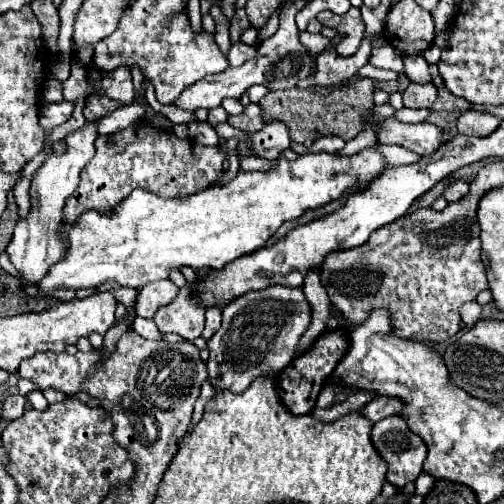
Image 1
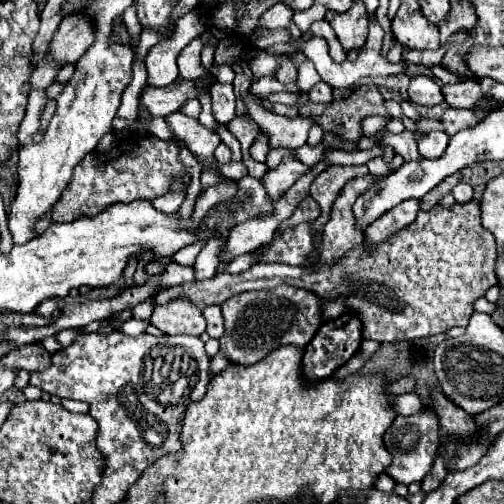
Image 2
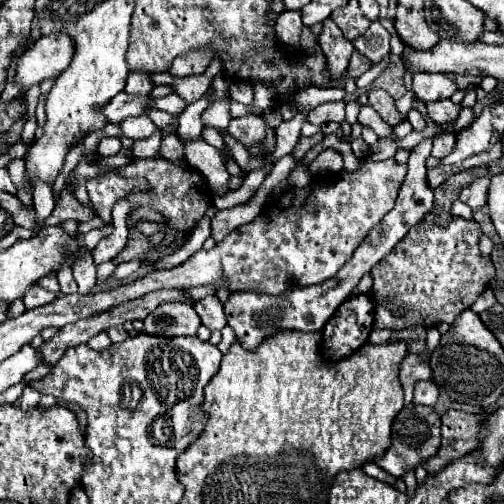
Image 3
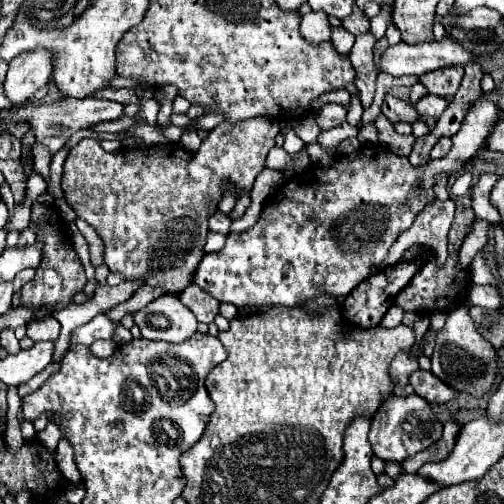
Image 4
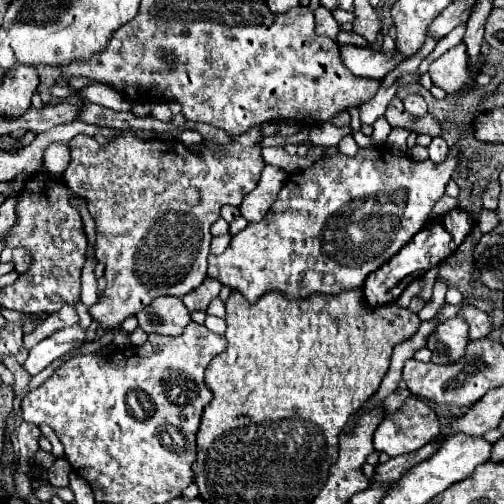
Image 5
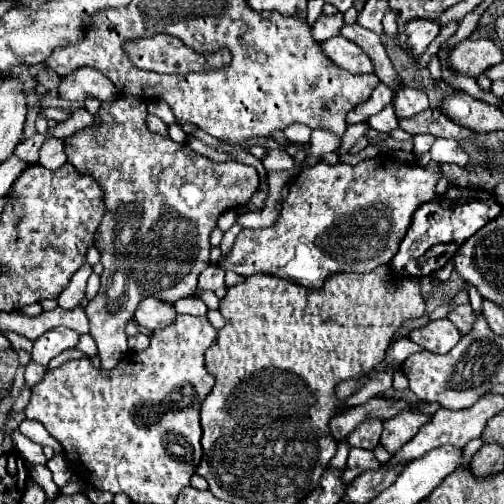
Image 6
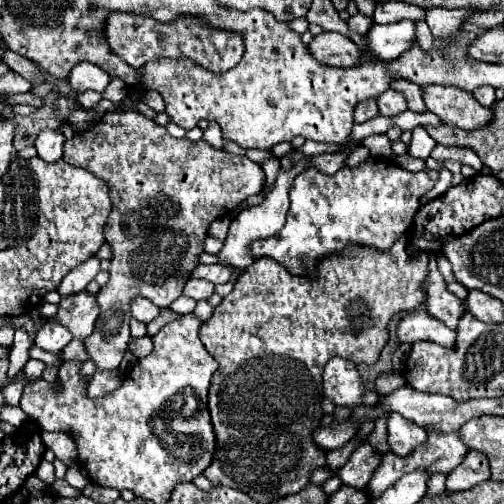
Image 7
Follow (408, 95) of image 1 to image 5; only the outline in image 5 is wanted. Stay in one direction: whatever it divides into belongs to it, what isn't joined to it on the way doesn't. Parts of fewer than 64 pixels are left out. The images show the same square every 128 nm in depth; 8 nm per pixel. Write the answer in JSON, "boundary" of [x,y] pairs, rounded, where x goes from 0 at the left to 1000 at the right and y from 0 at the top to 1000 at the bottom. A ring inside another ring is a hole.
{"boundary":[[[917,83],[893,95],[885,107],[877,107],[869,119],[853,127],[849,143],[857,151],[857,163],[881,175],[889,187],[913,179],[933,155],[940,155],[940,143],[933,139],[925,87]]]}

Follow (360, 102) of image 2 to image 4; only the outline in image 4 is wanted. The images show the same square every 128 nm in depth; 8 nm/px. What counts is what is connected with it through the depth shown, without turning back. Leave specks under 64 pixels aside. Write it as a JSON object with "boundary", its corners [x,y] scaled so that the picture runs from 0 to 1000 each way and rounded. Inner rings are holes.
{"boundary":[[[766,187],[762,194],[762,206],[758,206],[758,226],[782,246],[782,242],[810,242],[810,246],[821,246],[833,230],[829,222],[821,218],[821,210],[813,202],[802,202],[802,198],[790,198],[774,187]]]}

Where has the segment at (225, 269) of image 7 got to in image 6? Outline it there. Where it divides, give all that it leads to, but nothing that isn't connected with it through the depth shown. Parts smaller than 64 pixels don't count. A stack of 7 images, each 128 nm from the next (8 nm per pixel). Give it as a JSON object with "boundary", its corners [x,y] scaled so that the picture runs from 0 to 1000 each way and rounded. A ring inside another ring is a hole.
{"boundary":[[[417,524],[401,544],[393,560],[393,575],[433,575],[444,567],[444,540],[437,528]]]}

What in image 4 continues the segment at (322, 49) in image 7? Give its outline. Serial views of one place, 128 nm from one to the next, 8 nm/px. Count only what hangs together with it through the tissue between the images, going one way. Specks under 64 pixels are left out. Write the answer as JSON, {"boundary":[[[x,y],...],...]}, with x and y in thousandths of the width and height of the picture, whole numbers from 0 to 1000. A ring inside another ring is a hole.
{"boundary":[[[881,75],[877,83],[845,83],[845,87],[806,87],[790,83],[786,91],[770,91],[754,115],[754,143],[774,151],[825,147],[837,151],[845,143],[885,135],[885,131],[925,131],[929,119],[944,119],[948,111],[921,99],[913,87]]]}

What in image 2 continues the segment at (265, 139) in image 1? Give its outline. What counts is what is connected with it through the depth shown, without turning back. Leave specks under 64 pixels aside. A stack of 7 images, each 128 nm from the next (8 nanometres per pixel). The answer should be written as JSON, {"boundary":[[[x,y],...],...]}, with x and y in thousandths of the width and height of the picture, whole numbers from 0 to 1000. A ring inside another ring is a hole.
{"boundary":[[[488,187],[484,206],[492,218],[492,230],[536,270],[540,294],[595,294],[611,270],[619,238],[603,238],[603,230],[591,234],[563,234],[524,214],[524,206],[512,202],[512,190]]]}

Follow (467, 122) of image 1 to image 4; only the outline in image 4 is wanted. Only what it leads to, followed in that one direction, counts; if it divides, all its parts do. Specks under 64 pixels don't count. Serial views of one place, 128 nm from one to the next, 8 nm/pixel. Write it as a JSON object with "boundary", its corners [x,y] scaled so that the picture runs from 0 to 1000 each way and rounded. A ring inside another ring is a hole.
{"boundary":[[[845,187],[841,194],[833,194],[833,198],[821,206],[825,222],[829,222],[837,234],[849,234],[849,230],[869,234],[869,230],[885,218],[885,210],[889,210],[889,202],[885,202],[877,190],[857,190],[857,187]]]}

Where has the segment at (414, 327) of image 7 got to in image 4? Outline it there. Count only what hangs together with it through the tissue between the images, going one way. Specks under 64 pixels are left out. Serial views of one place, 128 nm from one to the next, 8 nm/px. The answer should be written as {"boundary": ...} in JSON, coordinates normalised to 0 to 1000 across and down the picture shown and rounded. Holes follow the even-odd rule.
{"boundary":[[[913,607],[889,619],[881,651],[865,663],[865,683],[857,702],[857,738],[909,778],[956,786],[960,778],[972,774],[988,742],[988,702],[940,651],[937,631],[929,627],[929,611]]]}

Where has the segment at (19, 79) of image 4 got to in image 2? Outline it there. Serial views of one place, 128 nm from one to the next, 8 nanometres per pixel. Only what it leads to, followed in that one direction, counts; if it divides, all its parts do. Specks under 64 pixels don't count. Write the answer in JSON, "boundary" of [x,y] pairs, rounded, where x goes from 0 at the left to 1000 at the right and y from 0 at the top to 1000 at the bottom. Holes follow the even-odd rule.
{"boundary":[[[167,28],[131,32],[95,87],[95,111],[115,131],[151,127],[151,119],[159,119],[159,111],[183,87],[187,79],[183,71],[187,71],[187,60],[175,32]]]}

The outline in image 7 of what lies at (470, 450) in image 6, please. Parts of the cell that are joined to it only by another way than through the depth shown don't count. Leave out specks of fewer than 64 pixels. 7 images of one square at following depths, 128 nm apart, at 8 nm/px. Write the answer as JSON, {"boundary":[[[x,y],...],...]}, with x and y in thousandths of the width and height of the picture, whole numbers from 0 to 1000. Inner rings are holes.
{"boundary":[[[865,940],[853,946],[847,958],[847,982],[869,982],[883,974],[887,940]]]}

